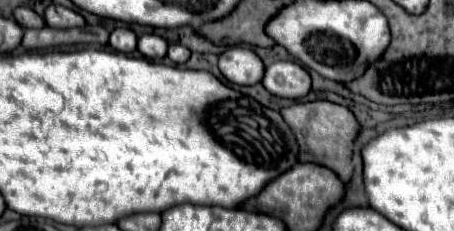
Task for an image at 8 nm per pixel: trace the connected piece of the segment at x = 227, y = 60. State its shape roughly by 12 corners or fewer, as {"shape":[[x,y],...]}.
{"shape":[[249,48],[219,56],[219,72],[233,84],[257,84],[263,62]]}

